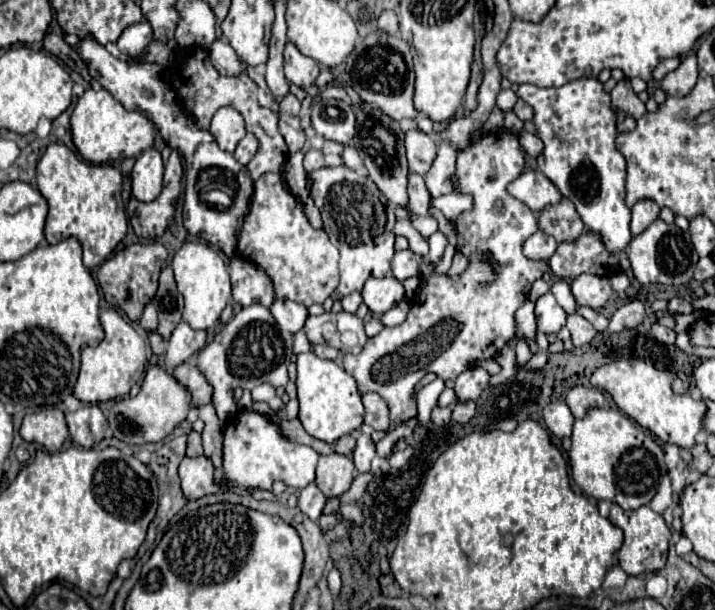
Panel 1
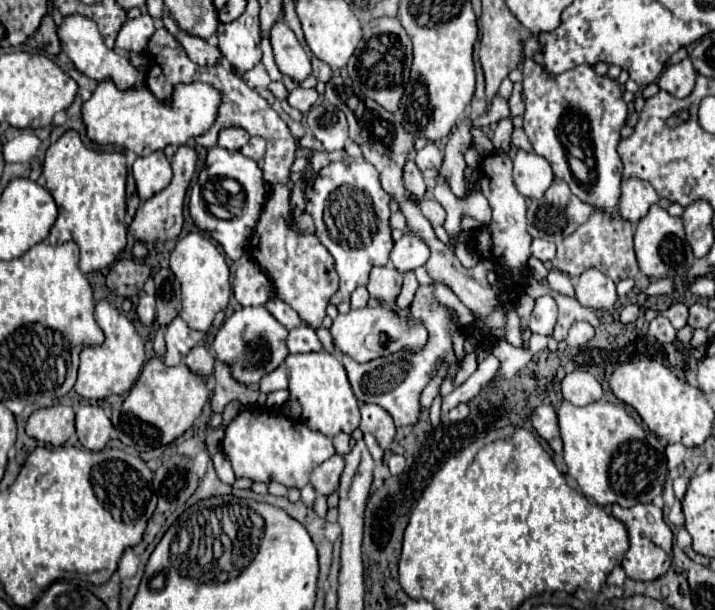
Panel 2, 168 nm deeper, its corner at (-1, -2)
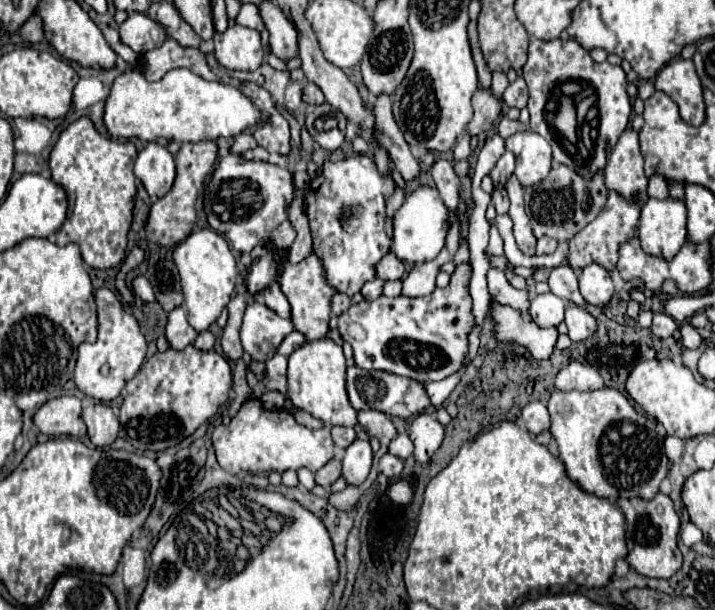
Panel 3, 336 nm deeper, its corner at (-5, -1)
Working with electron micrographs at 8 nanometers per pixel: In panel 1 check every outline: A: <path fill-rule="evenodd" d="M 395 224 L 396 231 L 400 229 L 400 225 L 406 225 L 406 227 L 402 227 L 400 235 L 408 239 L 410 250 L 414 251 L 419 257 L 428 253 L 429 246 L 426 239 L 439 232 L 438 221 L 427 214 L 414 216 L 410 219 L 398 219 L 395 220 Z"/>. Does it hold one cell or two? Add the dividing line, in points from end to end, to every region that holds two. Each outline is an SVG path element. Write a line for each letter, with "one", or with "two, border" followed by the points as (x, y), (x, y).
A: two, border (410, 218), (410, 224), (425, 240)

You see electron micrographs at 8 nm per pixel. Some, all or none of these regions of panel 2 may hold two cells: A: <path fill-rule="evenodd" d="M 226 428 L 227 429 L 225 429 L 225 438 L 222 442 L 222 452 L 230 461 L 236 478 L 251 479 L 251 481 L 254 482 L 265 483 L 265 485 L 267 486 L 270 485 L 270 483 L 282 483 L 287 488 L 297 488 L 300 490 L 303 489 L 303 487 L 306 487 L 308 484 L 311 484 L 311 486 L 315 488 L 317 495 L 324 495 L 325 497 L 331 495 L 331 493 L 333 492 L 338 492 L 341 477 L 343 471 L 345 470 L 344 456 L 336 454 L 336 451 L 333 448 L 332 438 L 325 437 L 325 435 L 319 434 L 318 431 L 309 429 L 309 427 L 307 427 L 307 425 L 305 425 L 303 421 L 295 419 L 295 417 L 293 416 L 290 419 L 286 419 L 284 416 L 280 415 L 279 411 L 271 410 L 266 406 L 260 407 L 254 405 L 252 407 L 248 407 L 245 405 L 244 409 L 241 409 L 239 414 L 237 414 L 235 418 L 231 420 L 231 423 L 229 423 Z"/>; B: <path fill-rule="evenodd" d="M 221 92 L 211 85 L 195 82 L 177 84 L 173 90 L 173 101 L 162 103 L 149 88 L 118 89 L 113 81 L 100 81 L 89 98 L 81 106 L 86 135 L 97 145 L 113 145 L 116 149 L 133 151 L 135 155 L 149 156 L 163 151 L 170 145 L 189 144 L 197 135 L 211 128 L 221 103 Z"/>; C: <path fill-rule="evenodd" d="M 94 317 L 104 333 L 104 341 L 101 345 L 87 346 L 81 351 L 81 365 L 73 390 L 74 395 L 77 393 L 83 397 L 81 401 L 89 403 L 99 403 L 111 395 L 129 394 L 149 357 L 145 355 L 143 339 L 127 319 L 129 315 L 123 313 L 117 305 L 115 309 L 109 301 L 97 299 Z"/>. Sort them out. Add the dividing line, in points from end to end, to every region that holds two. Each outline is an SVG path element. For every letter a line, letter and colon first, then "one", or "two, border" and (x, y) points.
A: two, border (335, 454), (333, 453), (323, 460), (310, 473), (310, 483)
B: one
C: one

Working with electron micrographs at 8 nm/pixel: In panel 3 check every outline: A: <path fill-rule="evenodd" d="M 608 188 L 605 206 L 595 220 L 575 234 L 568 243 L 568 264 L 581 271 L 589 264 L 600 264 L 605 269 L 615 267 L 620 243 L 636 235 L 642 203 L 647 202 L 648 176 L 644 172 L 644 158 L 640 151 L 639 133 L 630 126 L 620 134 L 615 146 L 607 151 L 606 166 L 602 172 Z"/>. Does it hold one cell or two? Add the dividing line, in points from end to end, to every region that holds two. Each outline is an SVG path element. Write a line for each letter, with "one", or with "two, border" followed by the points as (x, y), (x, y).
A: two, border (608, 191), (610, 189), (618, 191), (625, 197), (636, 198), (641, 203)

